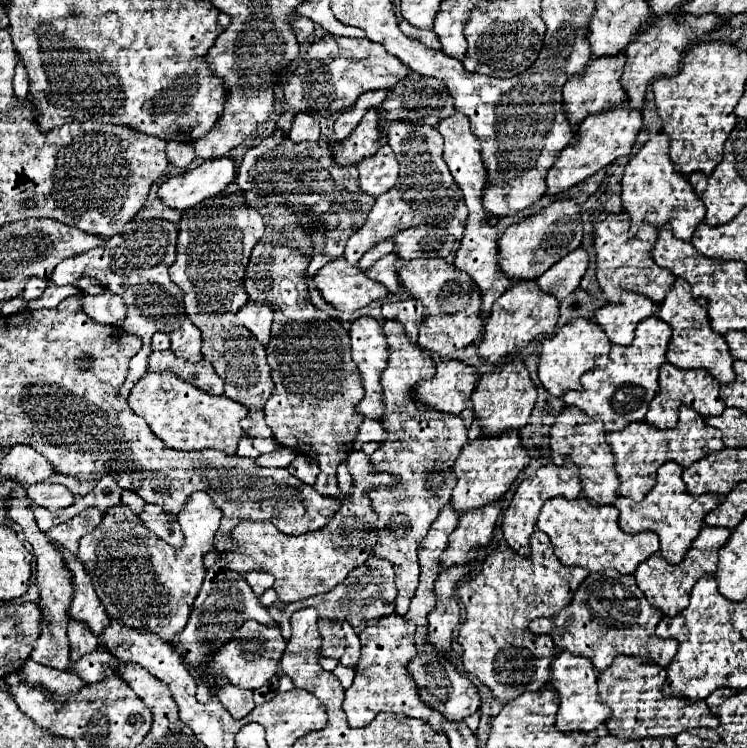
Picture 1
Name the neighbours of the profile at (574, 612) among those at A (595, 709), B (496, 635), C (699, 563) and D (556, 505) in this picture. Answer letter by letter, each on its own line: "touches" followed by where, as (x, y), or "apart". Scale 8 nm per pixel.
A: touches (583, 655)
B: touches (573, 595)
C: touches (645, 597)
D: touches (614, 569)

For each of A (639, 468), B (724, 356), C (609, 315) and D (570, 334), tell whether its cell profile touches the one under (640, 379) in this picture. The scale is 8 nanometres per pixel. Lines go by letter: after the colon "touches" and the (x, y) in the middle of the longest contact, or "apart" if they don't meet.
A: touches (624, 426)
B: touches (670, 336)
C: touches (634, 332)
D: touches (591, 369)

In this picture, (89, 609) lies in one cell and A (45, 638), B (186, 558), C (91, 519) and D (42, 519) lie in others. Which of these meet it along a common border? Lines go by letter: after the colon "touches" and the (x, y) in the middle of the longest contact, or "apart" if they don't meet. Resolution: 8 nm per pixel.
A: touches (72, 579)
B: touches (94, 587)
C: touches (69, 551)
D: apart

